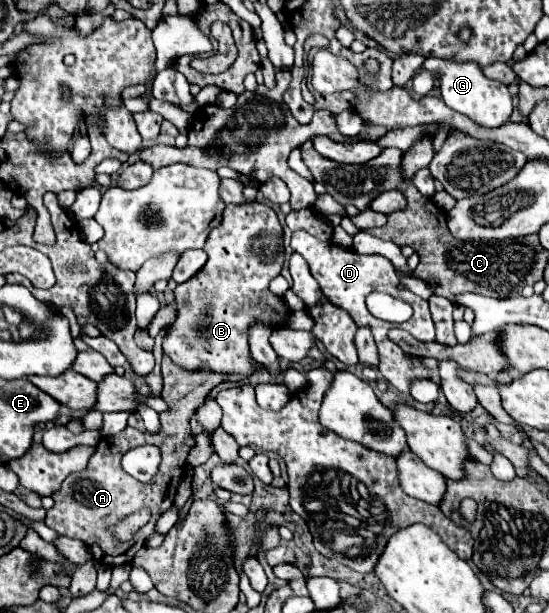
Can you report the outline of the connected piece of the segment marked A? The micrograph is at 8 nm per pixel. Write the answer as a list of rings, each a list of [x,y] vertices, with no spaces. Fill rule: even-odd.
[[[167,357],[163,359],[161,371],[163,371],[161,399],[169,405],[167,411],[159,413],[161,431],[149,433],[149,431],[125,427],[117,435],[103,437],[101,445],[97,445],[97,451],[89,459],[89,467],[81,473],[71,473],[61,483],[61,489],[51,495],[55,505],[47,511],[47,517],[45,517],[45,525],[55,529],[59,535],[65,535],[65,537],[71,537],[71,539],[81,539],[91,549],[93,559],[95,559],[95,555],[111,555],[109,551],[113,551],[113,567],[131,563],[133,555],[141,549],[141,545],[145,545],[147,537],[155,531],[155,523],[161,517],[161,513],[167,511],[173,505],[177,487],[179,487],[179,483],[185,475],[187,451],[193,445],[189,419],[193,417],[197,403],[201,403],[201,399],[205,399],[205,395],[215,385],[219,385],[221,381],[243,379],[243,377],[213,375],[209,371],[195,371],[195,373],[181,371],[181,367],[173,367]],[[147,443],[157,445],[161,449],[161,465],[159,465],[157,475],[149,483],[141,483],[141,481],[137,481],[135,477],[131,477],[129,473],[123,471],[121,457],[127,451],[131,451],[139,445],[147,445]],[[141,509],[151,509],[151,521],[145,527],[141,527],[141,531],[137,531],[129,541],[119,541],[109,531],[109,527],[117,525],[127,515],[141,511]]]

